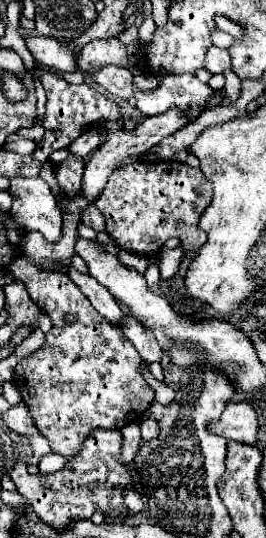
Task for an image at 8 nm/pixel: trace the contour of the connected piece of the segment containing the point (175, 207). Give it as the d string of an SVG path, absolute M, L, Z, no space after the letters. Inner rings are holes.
M138 160L118 166L94 204L106 218L106 232L120 248L154 256L172 236L180 238L188 252L196 252L196 248L204 244L204 232L198 228L198 218L200 212L210 204L210 198L212 186L208 180L204 180L200 168L190 168L188 164L176 160ZM202 186L204 196L196 194L196 188L202 190Z

